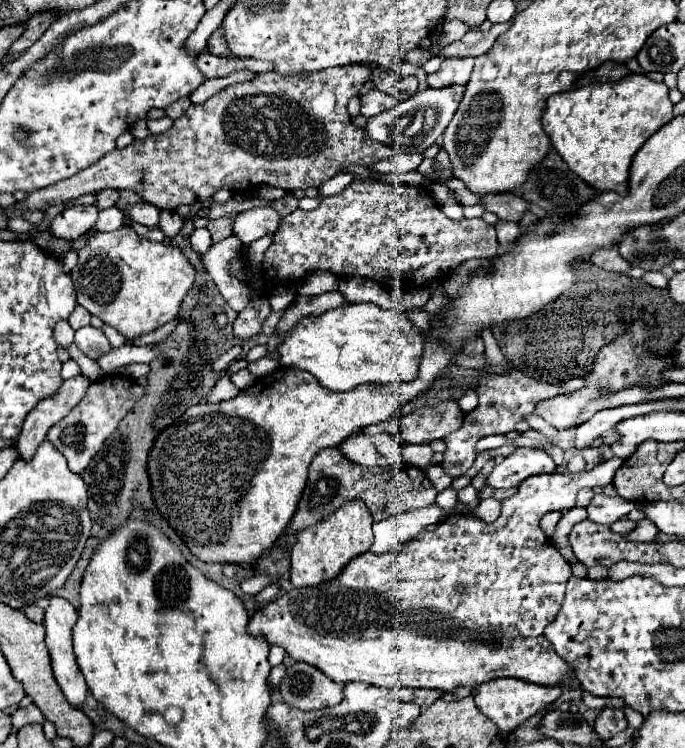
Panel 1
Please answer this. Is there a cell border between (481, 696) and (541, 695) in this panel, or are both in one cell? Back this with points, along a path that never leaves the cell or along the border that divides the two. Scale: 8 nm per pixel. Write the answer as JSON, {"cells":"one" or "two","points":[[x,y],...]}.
{"cells":"one","points":[[511,697]]}

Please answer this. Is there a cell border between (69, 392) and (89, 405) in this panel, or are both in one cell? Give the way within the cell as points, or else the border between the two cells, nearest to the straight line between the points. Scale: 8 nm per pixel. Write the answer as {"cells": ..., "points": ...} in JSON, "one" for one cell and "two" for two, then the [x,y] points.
{"cells":"two","points":[[47,439],[50,428],[60,422],[64,416],[67,416],[76,404],[80,403],[91,383]]}

